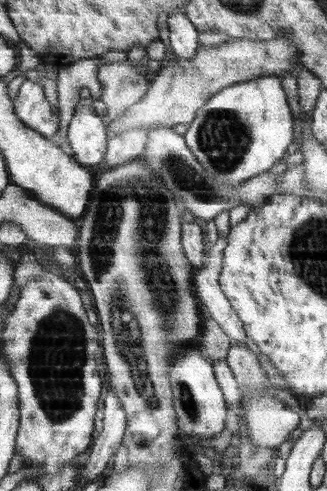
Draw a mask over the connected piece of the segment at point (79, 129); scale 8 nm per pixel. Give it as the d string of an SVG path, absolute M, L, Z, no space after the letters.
M76 104L67 125L67 142L71 157L83 167L98 165L106 149L106 125L92 110L92 106Z

